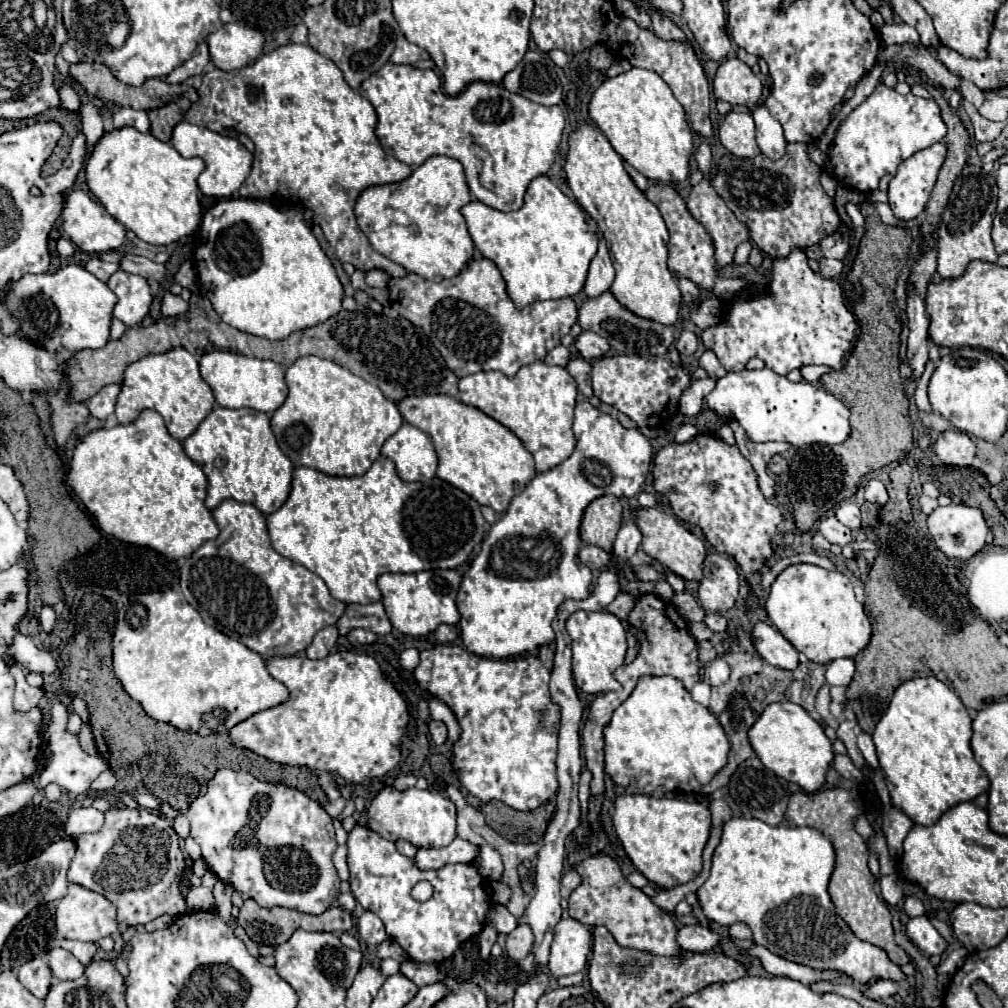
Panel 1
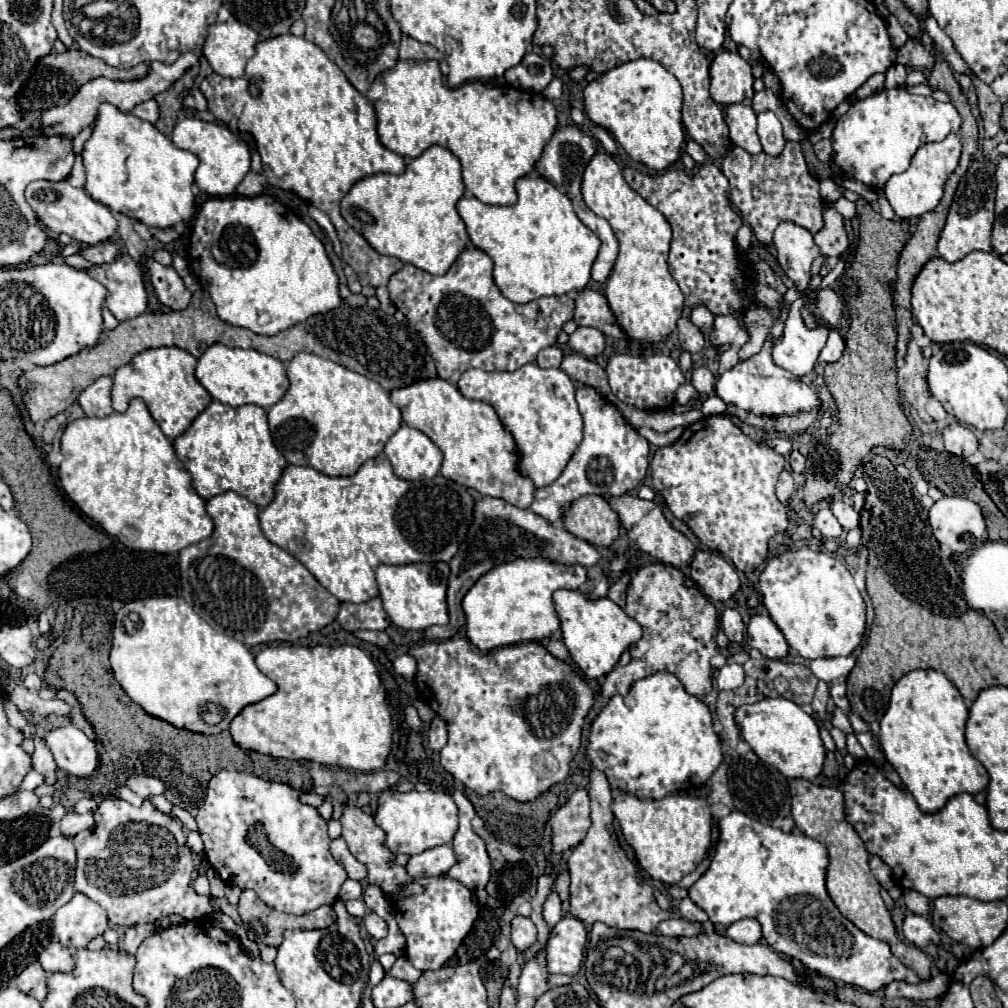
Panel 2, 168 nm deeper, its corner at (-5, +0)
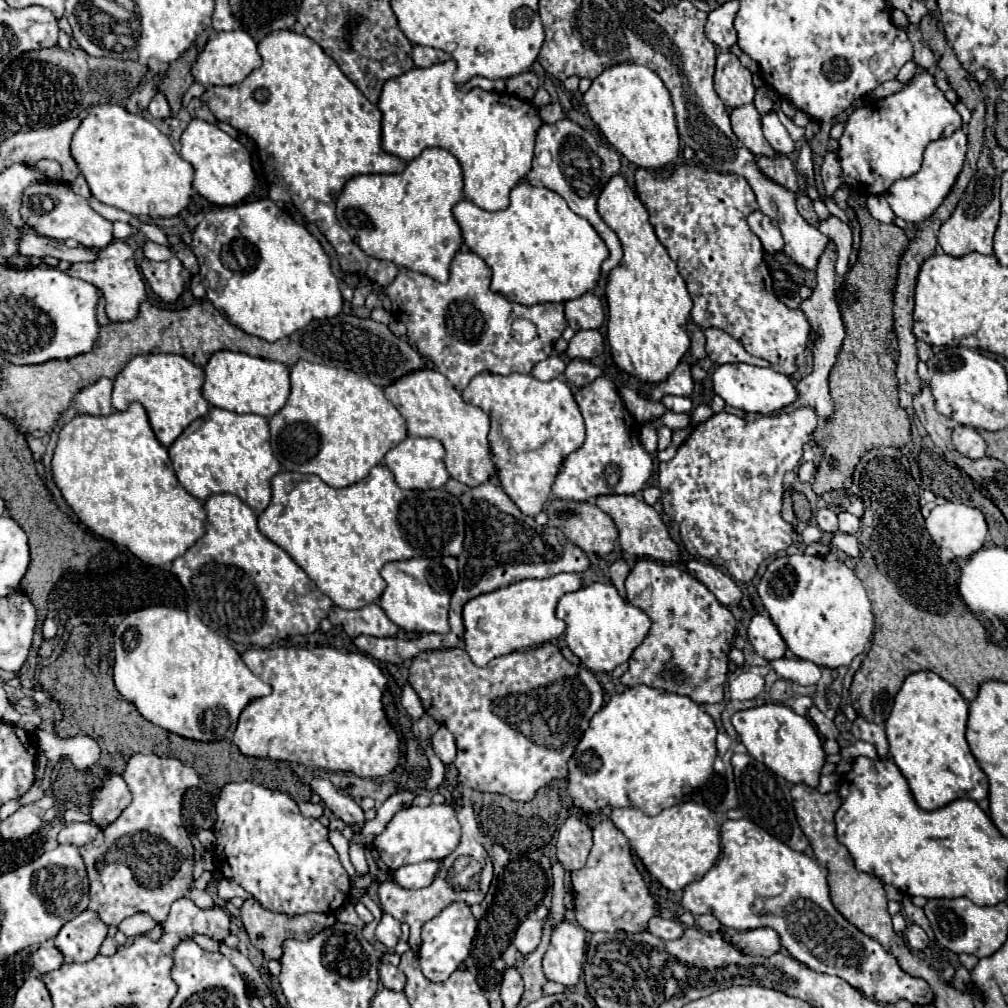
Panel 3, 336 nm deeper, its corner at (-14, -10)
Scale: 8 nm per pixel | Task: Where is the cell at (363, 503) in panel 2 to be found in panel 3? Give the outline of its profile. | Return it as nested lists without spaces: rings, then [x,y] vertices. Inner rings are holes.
[[[376,465],[372,467],[372,471],[366,475],[366,479],[344,487],[344,489],[334,489],[330,485],[326,485],[320,477],[316,475],[302,475],[302,473],[292,473],[292,471],[280,471],[270,479],[270,489],[272,489],[272,501],[270,505],[258,515],[258,529],[260,533],[264,533],[270,541],[274,541],[276,545],[280,545],[304,571],[306,575],[316,583],[316,587],[328,595],[334,605],[342,607],[342,609],[360,609],[368,603],[374,603],[380,599],[386,583],[380,577],[380,569],[388,563],[388,561],[402,561],[402,559],[412,559],[418,555],[426,555],[426,557],[442,557],[442,555],[454,555],[458,557],[462,553],[462,541],[464,541],[464,509],[460,505],[460,501],[450,495],[446,489],[430,489],[430,491],[406,491],[400,489],[394,481],[394,475],[390,473],[390,469],[386,465]]]

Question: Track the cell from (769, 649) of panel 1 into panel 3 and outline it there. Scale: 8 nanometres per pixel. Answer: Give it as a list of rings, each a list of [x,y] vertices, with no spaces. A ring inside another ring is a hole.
[[[754,615],[752,617],[752,621],[748,625],[748,641],[752,643],[754,651],[768,661],[784,657],[786,643],[780,637],[776,625],[772,623],[772,619],[768,615]]]

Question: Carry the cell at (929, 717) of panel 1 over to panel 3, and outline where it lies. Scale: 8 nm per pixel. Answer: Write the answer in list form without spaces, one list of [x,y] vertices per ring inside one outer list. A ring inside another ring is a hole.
[[[932,671],[908,675],[894,699],[886,719],[890,757],[906,777],[916,803],[926,811],[940,809],[962,797],[974,801],[988,797],[988,777],[978,767],[964,737],[966,719],[968,701]]]

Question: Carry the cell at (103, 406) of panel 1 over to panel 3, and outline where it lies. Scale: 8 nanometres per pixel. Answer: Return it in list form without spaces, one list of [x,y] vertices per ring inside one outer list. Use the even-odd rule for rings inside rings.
[[[100,377],[88,387],[82,387],[76,397],[74,397],[74,407],[78,413],[88,413],[88,415],[110,415],[112,413],[112,403],[110,403],[110,393],[112,393],[112,379]]]

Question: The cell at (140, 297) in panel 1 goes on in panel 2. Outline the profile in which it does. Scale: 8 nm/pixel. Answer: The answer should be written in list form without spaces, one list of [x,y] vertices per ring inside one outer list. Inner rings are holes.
[[[123,253],[115,263],[97,265],[87,273],[107,287],[109,295],[105,305],[119,321],[127,321],[145,313],[147,291],[143,273],[127,253]]]

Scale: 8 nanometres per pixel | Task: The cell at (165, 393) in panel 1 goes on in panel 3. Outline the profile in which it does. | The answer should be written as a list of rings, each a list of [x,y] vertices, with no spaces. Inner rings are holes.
[[[136,355],[114,379],[112,405],[124,411],[132,401],[144,405],[156,439],[170,447],[176,437],[198,417],[204,417],[210,409],[202,397],[204,371],[180,355]]]

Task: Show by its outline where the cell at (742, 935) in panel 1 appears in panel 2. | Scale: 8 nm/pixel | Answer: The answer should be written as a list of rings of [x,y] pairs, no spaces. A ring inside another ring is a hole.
[[[755,919],[735,921],[727,929],[727,937],[731,937],[737,943],[743,943],[743,945],[753,945],[753,943],[761,941],[761,925]]]

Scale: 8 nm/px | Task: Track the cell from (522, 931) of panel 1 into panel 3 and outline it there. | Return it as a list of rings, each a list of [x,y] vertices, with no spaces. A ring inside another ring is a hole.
[[[526,919],[524,923],[520,923],[520,927],[516,929],[516,937],[514,937],[514,945],[522,955],[532,953],[542,937],[542,921],[538,919]]]

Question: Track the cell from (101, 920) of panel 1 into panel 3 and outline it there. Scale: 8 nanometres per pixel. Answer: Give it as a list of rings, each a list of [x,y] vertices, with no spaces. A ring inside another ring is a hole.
[[[86,909],[60,929],[54,943],[66,959],[74,963],[86,963],[96,957],[106,933],[108,927],[100,921],[100,917]]]

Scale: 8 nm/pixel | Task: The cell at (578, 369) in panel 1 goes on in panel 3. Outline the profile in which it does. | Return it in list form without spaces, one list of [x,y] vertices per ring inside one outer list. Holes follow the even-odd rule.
[[[572,359],[564,371],[564,377],[570,385],[574,387],[584,387],[588,383],[592,383],[596,377],[602,375],[602,369],[598,369],[596,365],[592,365],[590,361],[582,361],[582,359]]]

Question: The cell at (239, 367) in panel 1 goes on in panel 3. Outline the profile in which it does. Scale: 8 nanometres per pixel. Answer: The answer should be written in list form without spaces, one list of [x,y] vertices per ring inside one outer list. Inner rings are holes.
[[[216,351],[206,367],[206,381],[202,385],[202,395],[212,407],[220,407],[234,413],[256,413],[270,419],[280,411],[290,395],[290,373],[288,367],[260,357],[250,357],[246,353]]]

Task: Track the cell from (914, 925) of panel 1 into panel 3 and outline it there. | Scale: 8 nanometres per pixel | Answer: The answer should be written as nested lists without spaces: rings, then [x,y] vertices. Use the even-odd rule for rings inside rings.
[[[914,923],[906,929],[906,939],[908,939],[908,945],[910,945],[914,951],[924,951],[924,949],[930,945],[930,939],[928,939],[928,935],[924,933],[924,929],[918,927],[918,925],[914,925]]]

